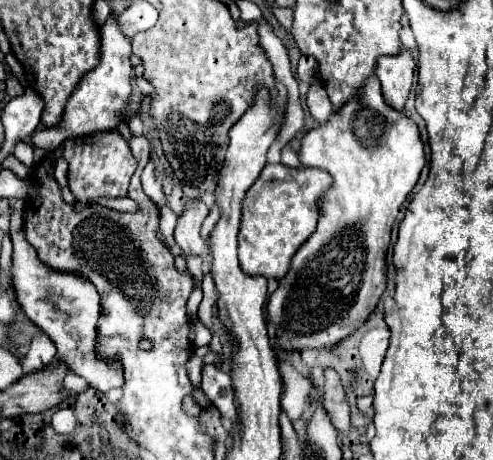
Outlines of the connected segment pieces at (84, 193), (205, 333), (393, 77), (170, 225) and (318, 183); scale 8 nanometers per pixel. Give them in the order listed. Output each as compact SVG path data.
M102 131L96 135L80 137L80 139L66 139L62 143L64 159L68 161L68 187L76 199L72 205L76 211L94 203L98 197L126 197L130 175L136 169L136 159L126 143L126 139L118 131Z
M195 319L191 321L190 325L190 341L195 347L202 347L202 345L208 345L210 343L210 331L202 325L200 320Z
M402 51L400 55L378 59L376 75L380 79L386 103L390 103L390 107L394 107L396 111L404 111L414 79L412 55L408 51Z
M168 205L160 207L160 229L162 229L162 233L164 233L164 237L166 237L168 245L170 245L170 251L174 255L182 255L180 249L178 249L178 245L174 243L174 237L172 237L172 231L176 227L176 221L178 221L178 217L174 215L174 211Z
M266 165L242 201L238 233L238 261L246 275L282 279L302 243L314 233L320 215L318 203L332 187L332 175L322 169L292 169L286 165Z

